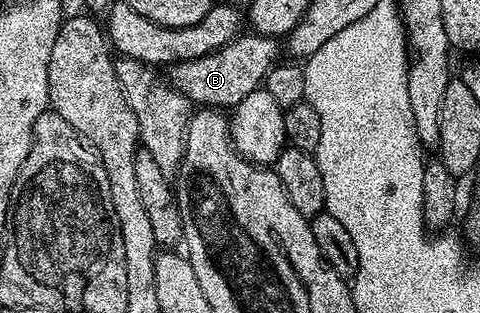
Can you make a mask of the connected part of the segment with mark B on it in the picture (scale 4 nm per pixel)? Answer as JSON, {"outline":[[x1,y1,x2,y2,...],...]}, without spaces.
{"outline":[[245,32,234,42,228,42,226,46,207,56,174,62,168,67,167,80,184,98,198,107,232,108,239,104,239,100,251,96,251,92,262,89,267,72,279,61,277,46,278,39]]}

